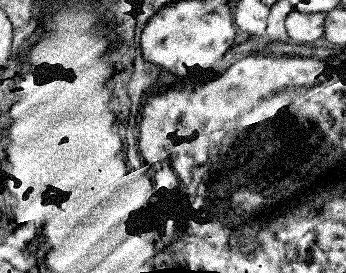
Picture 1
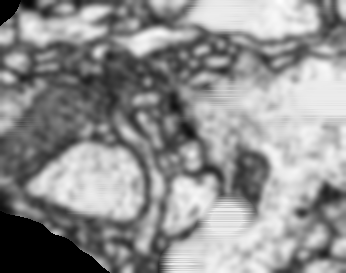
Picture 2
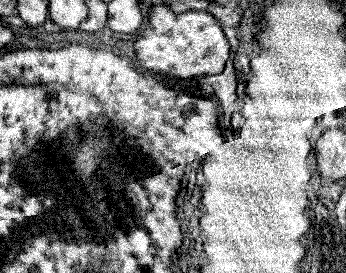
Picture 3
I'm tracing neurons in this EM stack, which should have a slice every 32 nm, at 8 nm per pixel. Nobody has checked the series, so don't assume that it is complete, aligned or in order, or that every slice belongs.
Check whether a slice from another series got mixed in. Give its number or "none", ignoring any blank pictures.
2

